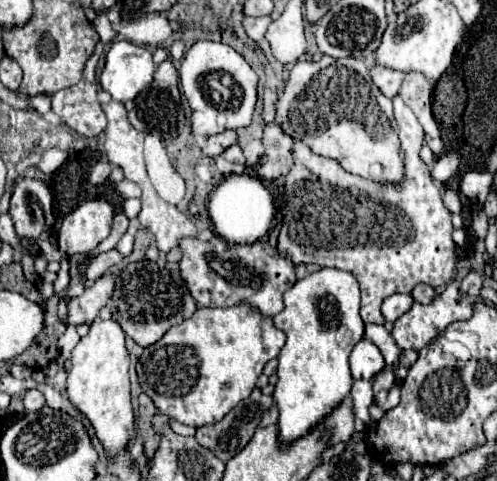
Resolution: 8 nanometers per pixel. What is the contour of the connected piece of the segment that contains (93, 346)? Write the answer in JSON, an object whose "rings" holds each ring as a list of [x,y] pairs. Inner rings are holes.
{"rings":[[[96,319],[90,333],[78,341],[72,351],[72,367],[68,369],[68,399],[70,403],[92,423],[98,441],[106,455],[118,455],[122,447],[128,447],[136,435],[134,409],[130,403],[130,381],[128,381],[128,351],[124,345],[124,331],[114,321]]]}

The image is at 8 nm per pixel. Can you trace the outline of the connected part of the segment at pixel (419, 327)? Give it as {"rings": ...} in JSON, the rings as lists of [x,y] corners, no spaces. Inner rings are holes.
{"rings":[[[446,285],[444,291],[440,291],[432,303],[428,305],[420,305],[420,303],[414,303],[410,307],[410,311],[406,311],[406,315],[398,317],[394,321],[394,327],[390,331],[392,339],[396,341],[396,345],[400,349],[416,349],[420,351],[424,345],[428,345],[436,335],[440,335],[452,321],[464,321],[464,319],[470,319],[472,317],[472,299],[462,295],[460,289],[450,289]]]}

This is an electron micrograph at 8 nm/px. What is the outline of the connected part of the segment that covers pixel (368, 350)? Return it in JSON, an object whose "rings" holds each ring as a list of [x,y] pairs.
{"rings":[[[366,337],[350,353],[350,369],[354,379],[370,381],[384,369],[384,365],[386,363],[380,349]]]}

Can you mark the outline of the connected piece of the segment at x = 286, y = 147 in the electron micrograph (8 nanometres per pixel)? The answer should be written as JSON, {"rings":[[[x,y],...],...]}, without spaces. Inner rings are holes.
{"rings":[[[268,123],[264,127],[264,147],[266,147],[266,161],[258,167],[258,175],[262,179],[276,179],[290,171],[292,167],[292,139],[286,135],[280,125]]]}

